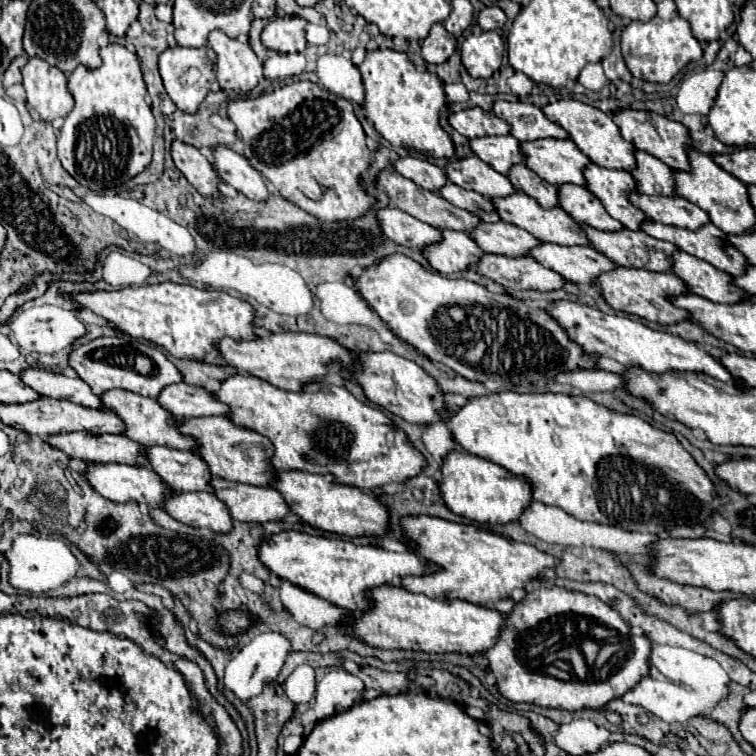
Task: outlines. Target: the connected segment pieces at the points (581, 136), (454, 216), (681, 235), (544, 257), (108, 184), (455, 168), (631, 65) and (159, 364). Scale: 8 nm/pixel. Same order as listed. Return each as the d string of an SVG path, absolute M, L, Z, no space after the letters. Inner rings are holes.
M574 99L550 103L542 111L550 121L558 123L570 133L570 139L592 159L594 165L600 165L606 169L618 169L618 171L632 171L636 167L636 157L634 157L636 147L622 139L618 125L604 111L584 105L580 101L574 101Z
M382 171L380 179L378 179L378 187L392 199L392 205L396 205L398 209L410 213L412 217L416 217L416 219L420 219L420 221L424 221L424 223L428 223L428 225L432 225L432 227L438 227L438 229L454 229L454 231L470 233L470 231L476 229L476 225L480 223L480 217L476 217L474 213L454 207L452 203L448 203L448 201L442 199L440 195L418 187L416 183L412 183L410 179L402 177L402 175L396 173L396 171Z
M646 221L646 223L642 225L642 231L648 233L648 235L652 235L654 239L670 241L670 243L674 243L680 251L686 251L686 253L690 253L690 255L694 255L694 257L698 257L698 259L702 259L702 261L708 261L708 263L712 263L716 269L722 269L722 271L726 271L726 273L730 273L730 275L734 275L734 277L744 275L744 269L748 267L746 257L728 241L726 233L724 233L722 229L718 229L716 225L712 225L712 223L704 225L704 227L698 229L698 231L690 231L690 229L660 225L658 221Z
M542 243L534 247L530 255L544 267L574 283L598 283L602 273L614 271L618 267L594 247L562 247L554 243Z
M108 45L100 49L100 57L102 57L102 67L94 71L88 71L86 67L78 67L68 77L68 91L72 93L76 105L66 115L60 135L58 135L58 159L62 167L80 185L96 193L102 193L104 189L120 187L122 183L136 177L150 165L154 131L156 131L152 109L146 103L146 83L142 79L138 57L122 45Z
M476 155L464 157L460 161L452 159L444 171L454 185L482 193L486 197L508 197L518 191L506 175L496 173L488 163L480 161Z
M660 17L650 19L648 23L632 21L622 33L622 57L626 67L636 79L648 83L670 83L672 77L692 61L702 59L702 47L694 39L690 23L682 17L664 21Z
M120 335L120 337L100 337L94 339L92 343L80 345L72 351L70 355L70 367L82 377L96 395L102 395L110 389L126 389L132 393L140 393L144 397L158 397L160 391L172 383L182 381L182 373L156 349L150 345L144 345L138 339L132 339L130 335ZM144 355L152 361L154 373L142 375L136 371L136 359Z

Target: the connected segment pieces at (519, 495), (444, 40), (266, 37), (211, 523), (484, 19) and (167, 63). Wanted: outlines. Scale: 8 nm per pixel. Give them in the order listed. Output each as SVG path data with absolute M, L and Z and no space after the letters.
M452 451L442 463L442 475L444 481L440 483L440 493L448 509L456 515L468 517L478 523L494 523L494 525L514 523L532 503L532 485L524 477L512 475L504 467L486 461L478 455Z
M436 23L428 37L422 43L422 59L426 63L434 63L440 65L444 61L448 61L456 51L456 39L454 35L450 35L442 23Z
M276 17L262 31L262 45L278 53L302 53L306 49L304 37L306 21L300 17Z
M174 493L164 507L180 523L216 533L232 531L232 515L214 493Z
M492 5L492 7L486 7L480 11L478 15L478 25L482 31L494 31L494 29L502 29L506 23L506 15L500 7Z
M174 47L166 49L160 55L160 77L164 81L164 91L170 101L184 113L198 113L200 103L210 91L210 85L216 81L216 55L210 47L188 49L188 47Z

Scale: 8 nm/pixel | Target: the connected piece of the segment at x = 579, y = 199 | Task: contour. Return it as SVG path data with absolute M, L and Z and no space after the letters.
M560 185L558 197L560 197L560 207L584 225L590 225L590 227L600 229L600 231L624 229L624 225L620 221L612 219L608 215L608 211L604 209L602 201L594 193L588 193L586 187Z

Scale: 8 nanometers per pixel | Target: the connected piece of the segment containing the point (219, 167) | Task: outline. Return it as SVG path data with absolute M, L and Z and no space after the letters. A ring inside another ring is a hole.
M218 147L214 149L214 159L214 169L218 171L220 179L232 185L236 191L254 201L266 201L270 197L270 189L266 187L262 175L248 163L244 155L238 155L228 147Z

